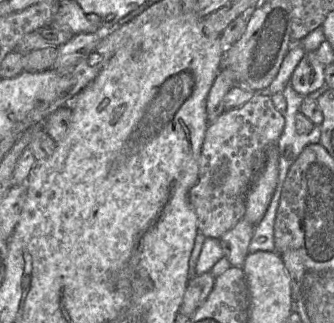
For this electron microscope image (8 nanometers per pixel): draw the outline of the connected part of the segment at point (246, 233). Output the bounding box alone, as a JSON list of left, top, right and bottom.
[220,219,255,267]

